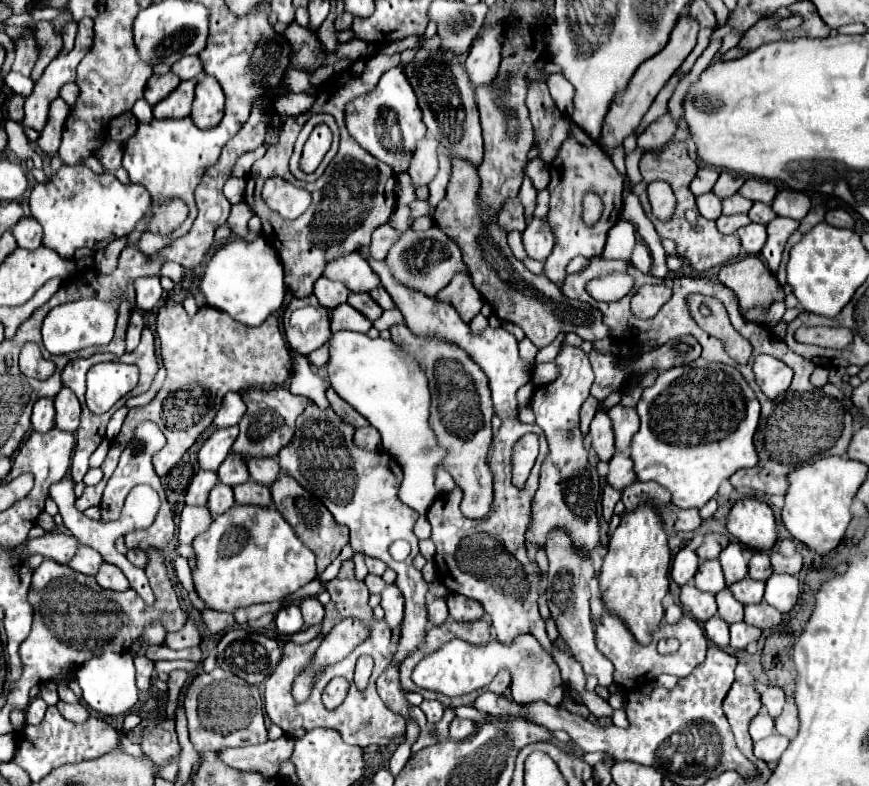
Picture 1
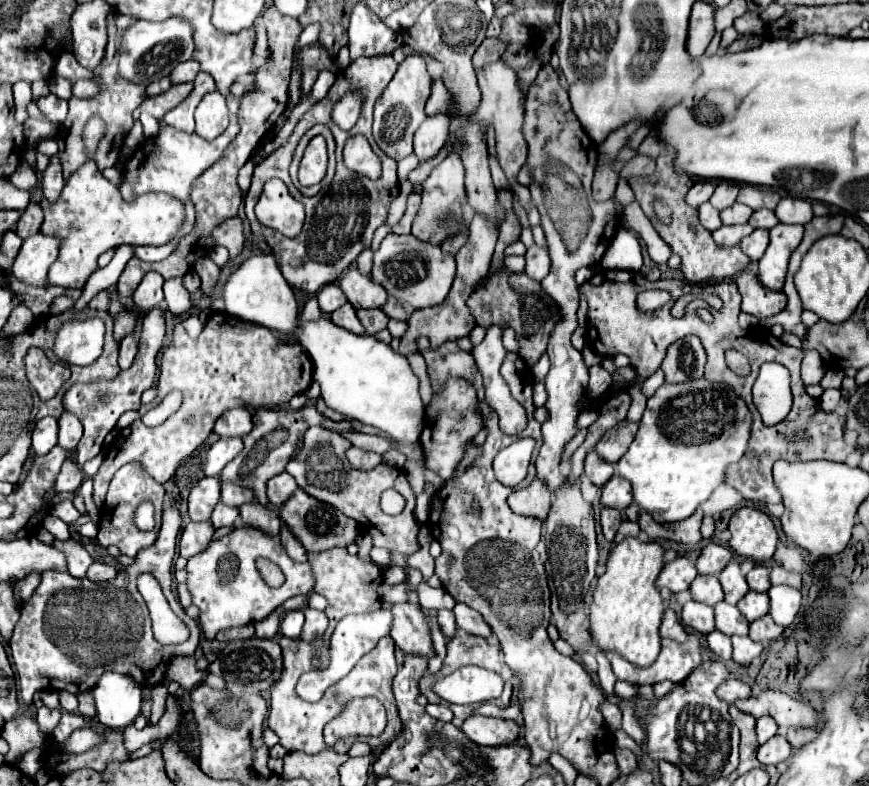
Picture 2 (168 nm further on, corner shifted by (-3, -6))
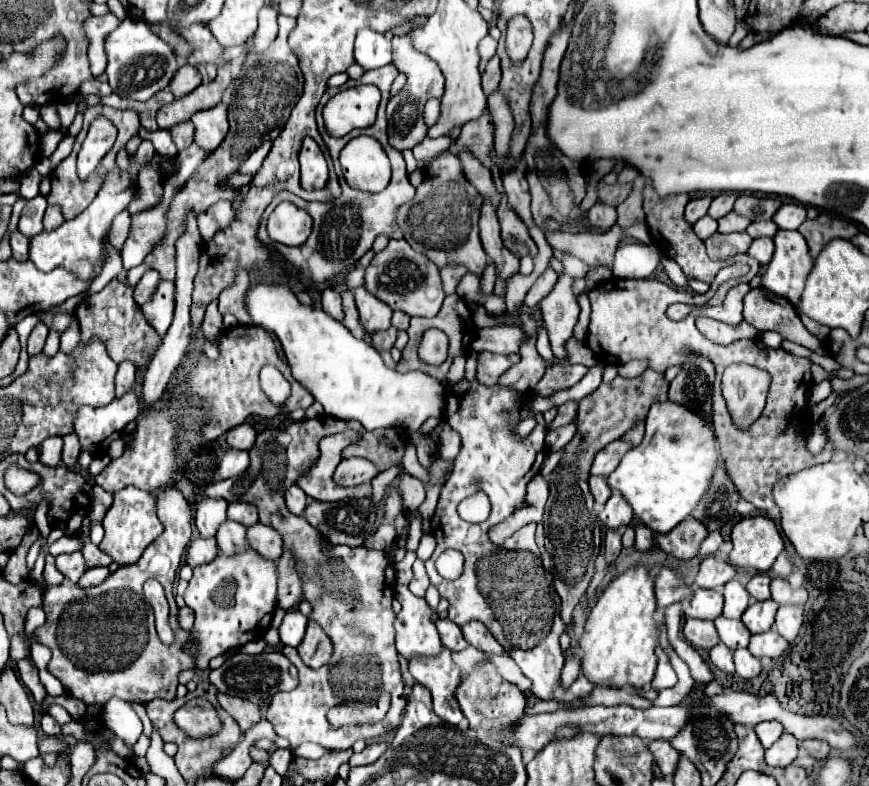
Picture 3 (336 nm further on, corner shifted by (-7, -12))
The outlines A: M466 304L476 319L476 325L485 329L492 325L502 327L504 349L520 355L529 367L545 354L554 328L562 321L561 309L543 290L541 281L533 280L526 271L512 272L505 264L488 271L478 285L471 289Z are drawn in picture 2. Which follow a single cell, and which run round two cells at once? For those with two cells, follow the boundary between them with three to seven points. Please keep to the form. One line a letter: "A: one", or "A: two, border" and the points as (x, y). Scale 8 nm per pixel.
A: two, border (503, 329), (508, 326), (514, 331), (518, 340), (519, 354)

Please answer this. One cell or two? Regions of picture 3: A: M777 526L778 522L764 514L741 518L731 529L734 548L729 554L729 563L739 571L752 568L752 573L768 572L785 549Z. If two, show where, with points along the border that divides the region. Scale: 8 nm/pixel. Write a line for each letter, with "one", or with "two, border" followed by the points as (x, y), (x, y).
A: one

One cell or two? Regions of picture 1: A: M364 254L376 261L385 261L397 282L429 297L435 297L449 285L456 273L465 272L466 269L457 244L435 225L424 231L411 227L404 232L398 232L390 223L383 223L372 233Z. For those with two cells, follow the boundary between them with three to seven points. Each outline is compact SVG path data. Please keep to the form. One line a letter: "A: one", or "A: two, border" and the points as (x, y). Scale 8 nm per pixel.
A: two, border (400, 232), (398, 238), (390, 246), (384, 260)

